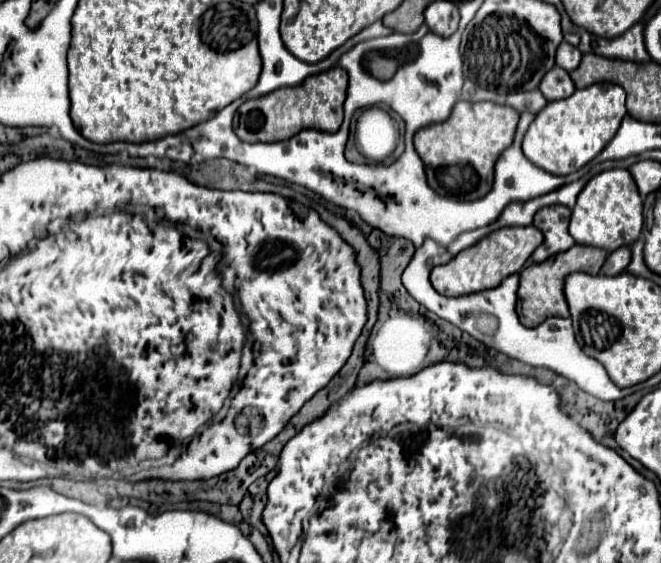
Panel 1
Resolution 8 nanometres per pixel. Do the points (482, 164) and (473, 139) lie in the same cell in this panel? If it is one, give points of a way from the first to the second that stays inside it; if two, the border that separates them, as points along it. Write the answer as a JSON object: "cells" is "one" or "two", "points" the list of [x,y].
{"cells":"one","points":[[481,152]]}

